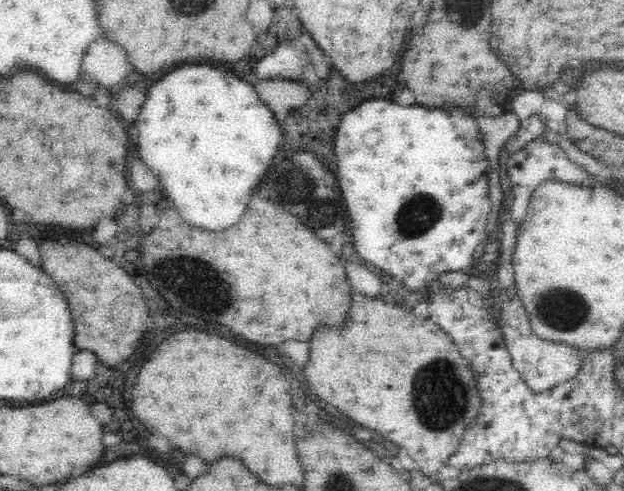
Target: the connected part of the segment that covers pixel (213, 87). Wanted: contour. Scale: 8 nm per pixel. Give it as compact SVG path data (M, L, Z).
M181 65L169 73L165 73L159 81L155 81L149 91L147 91L147 99L145 99L145 105L141 107L141 111L137 116L136 121L133 123L134 137L137 139L137 151L139 151L139 157L145 165L159 177L161 185L165 187L165 191L171 195L173 199L173 205L177 207L179 215L189 221L191 225L195 227L201 227L201 229L207 229L207 231L223 231L223 229L229 229L231 225L235 225L243 211L247 209L249 205L249 199L251 199L251 193L257 189L259 185L259 179L261 175L265 175L271 167L271 161L279 149L279 141L281 141L281 127L277 123L277 119L273 115L273 112L269 109L269 106L263 105L259 101L259 95L257 91L245 83L243 79L235 77L233 73L229 71L223 71L219 67L211 67L211 65Z

